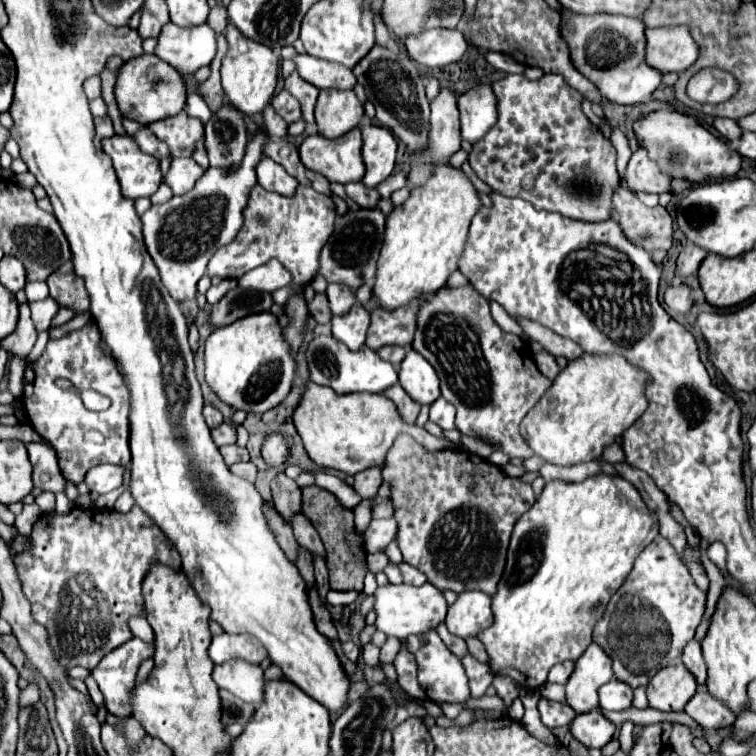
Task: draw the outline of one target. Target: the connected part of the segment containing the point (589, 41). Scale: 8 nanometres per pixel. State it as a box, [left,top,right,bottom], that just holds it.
[561,8,661,104]

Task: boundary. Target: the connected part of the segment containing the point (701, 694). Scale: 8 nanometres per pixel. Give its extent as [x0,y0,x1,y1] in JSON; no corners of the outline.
[685,690,735,728]

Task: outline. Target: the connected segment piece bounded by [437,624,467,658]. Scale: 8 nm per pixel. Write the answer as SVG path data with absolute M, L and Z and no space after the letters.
M441 624L441 626L437 628L437 634L441 636L441 640L445 642L445 646L447 646L457 658L467 656L467 644L465 644L465 640L461 640L459 636L453 636L453 634L445 628L445 624Z

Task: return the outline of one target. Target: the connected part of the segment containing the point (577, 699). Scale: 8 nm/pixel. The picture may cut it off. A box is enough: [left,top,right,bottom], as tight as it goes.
[567,642,613,712]

